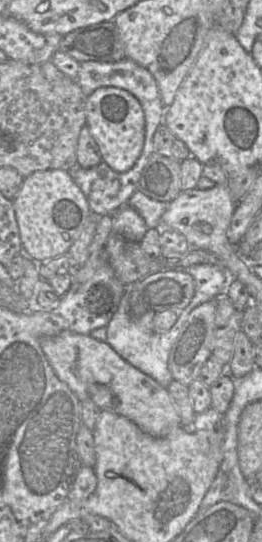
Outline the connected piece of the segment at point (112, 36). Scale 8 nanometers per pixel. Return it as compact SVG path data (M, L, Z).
M113 20L79 28L64 35L57 47L79 63L119 62L126 59L124 45Z

